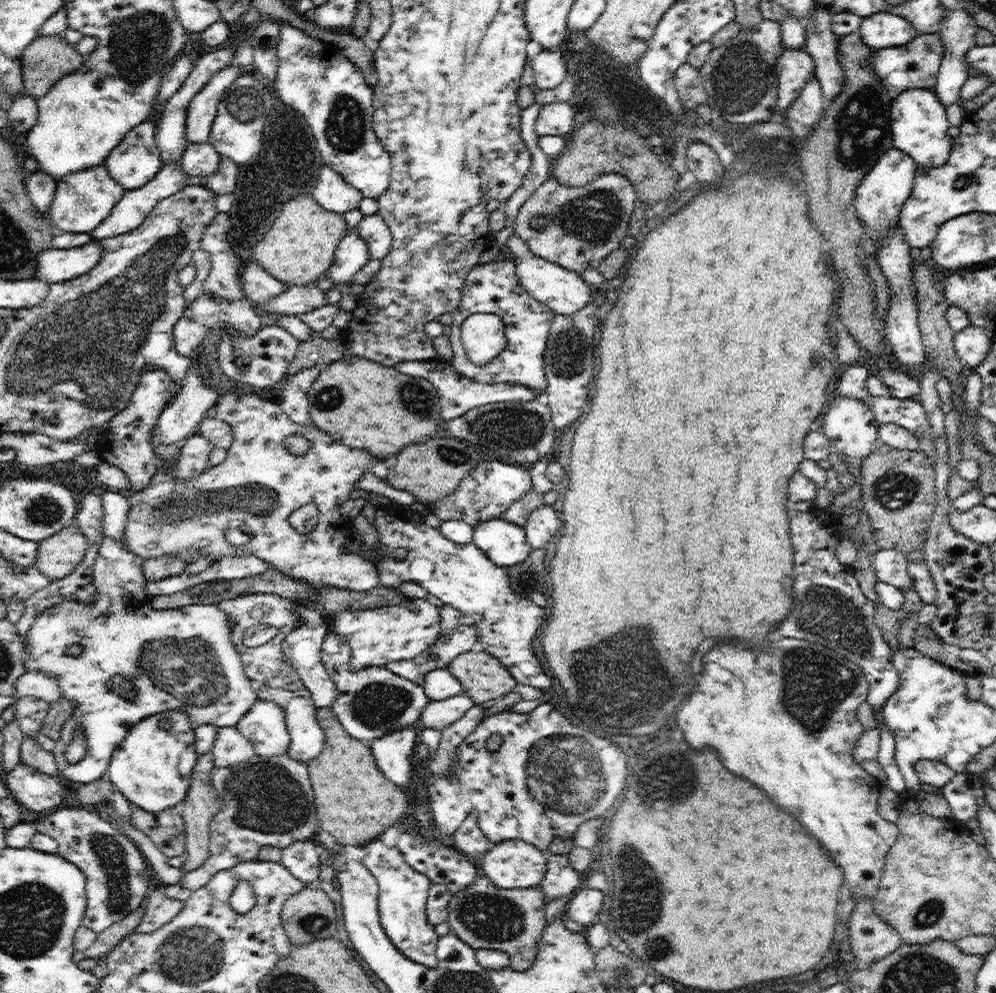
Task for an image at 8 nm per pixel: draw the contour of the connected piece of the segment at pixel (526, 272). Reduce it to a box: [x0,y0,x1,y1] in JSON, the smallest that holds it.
[506,233,596,314]

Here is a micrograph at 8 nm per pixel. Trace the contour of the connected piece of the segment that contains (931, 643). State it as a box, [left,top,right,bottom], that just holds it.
[913,623,970,674]

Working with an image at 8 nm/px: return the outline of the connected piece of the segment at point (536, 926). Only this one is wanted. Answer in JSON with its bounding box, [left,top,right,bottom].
[447,872,547,972]

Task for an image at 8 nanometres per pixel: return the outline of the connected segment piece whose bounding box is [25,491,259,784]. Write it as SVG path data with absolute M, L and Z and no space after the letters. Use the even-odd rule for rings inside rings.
M109 491L102 494L102 505L104 538L93 568L93 583L96 587L93 603L84 605L76 601L64 601L43 610L27 632L25 659L26 671L41 670L51 674L60 687L61 696L66 700L74 700L78 705L64 722L60 738L55 741L52 751L59 771L72 782L82 784L94 782L107 772L112 753L125 739L128 729L147 716L162 714L166 710L180 710L188 714L194 726L215 724L217 727L235 727L243 716L248 715L259 698L232 644L228 615L217 604L205 603L156 610L151 605L152 598L146 594L149 580L144 578L142 572L143 560L128 550L123 541L130 512L128 497ZM72 644L83 646L80 655L69 656L66 653ZM144 674L151 678L152 690L136 689L134 682ZM78 729L82 729L87 736L86 754L77 763L69 763L65 757L65 748L72 742Z

